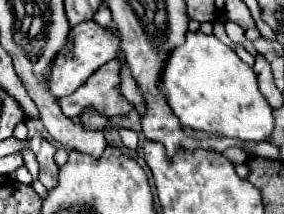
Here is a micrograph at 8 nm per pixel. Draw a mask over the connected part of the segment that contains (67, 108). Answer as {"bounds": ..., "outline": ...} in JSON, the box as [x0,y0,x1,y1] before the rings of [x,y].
{"bounds":[58,61,132,117],"outline":[[[108,61],[98,71],[94,71],[84,85],[80,85],[72,95],[58,99],[62,113],[68,117],[82,115],[86,111],[100,113],[104,117],[114,117],[132,111],[132,105],[120,93],[118,81],[118,61]]]}

